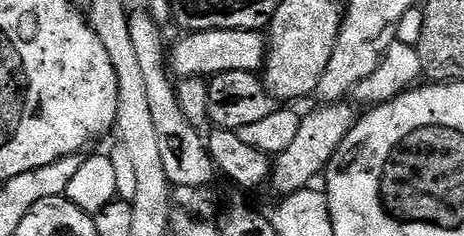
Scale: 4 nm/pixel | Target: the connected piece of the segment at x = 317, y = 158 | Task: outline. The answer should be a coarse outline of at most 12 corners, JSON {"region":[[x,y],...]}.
{"region":[[343,101],[303,118],[268,175],[279,196],[325,172],[353,129]]}

